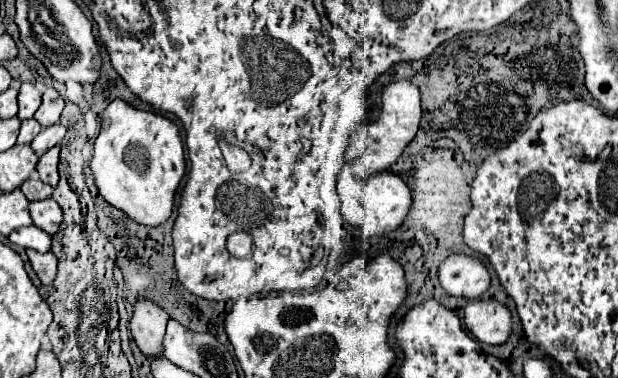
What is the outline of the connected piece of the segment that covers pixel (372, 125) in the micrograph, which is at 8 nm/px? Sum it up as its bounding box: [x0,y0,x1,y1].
[346,80,420,172]

